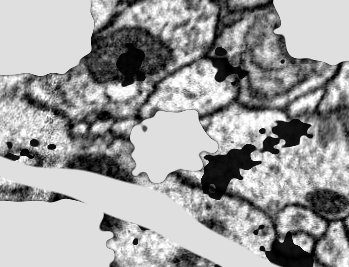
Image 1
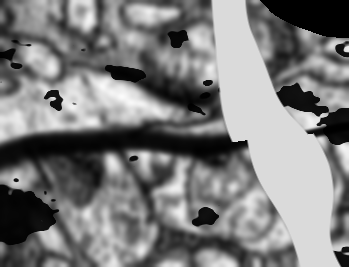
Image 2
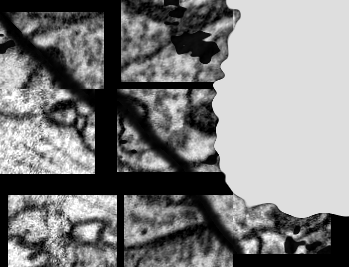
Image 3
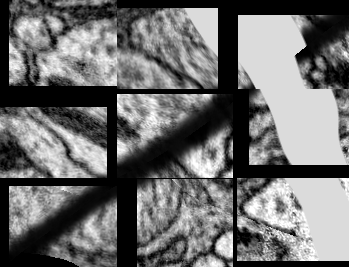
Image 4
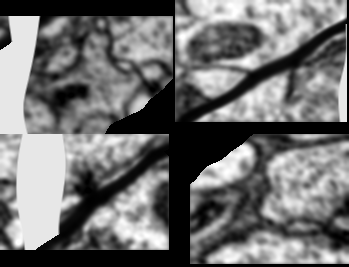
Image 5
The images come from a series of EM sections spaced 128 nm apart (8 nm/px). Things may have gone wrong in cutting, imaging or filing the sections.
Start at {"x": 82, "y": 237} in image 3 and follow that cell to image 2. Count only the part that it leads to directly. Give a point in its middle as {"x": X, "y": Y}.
{"x": 39, "y": 58}

